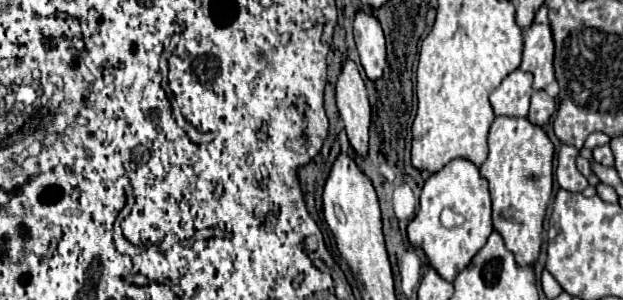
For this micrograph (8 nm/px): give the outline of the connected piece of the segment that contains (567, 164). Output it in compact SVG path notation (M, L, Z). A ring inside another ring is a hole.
M566 144L558 152L556 178L558 178L560 188L564 188L568 192L582 192L588 186L588 180L576 168L576 156L578 154L580 154L578 148L566 146Z

